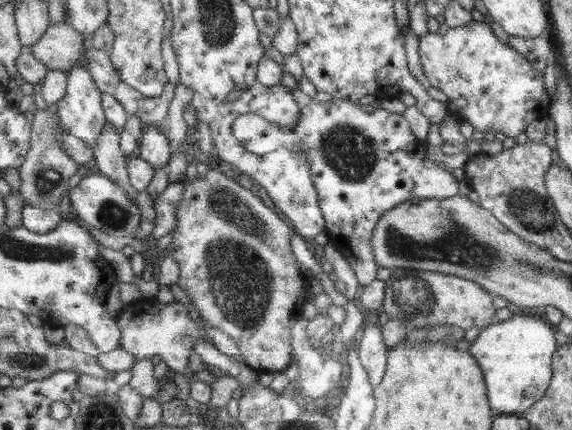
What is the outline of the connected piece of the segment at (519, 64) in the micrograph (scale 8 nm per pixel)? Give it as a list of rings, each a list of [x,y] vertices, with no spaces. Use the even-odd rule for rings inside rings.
[[[472,20],[463,26],[448,28],[443,35],[426,32],[418,37],[417,46],[426,84],[441,90],[447,97],[444,103],[446,112],[467,122],[474,132],[485,134],[492,129],[493,133],[502,131],[507,137],[515,139],[532,120],[547,117],[551,98],[543,89],[541,76],[515,49],[499,42],[487,23]]]

